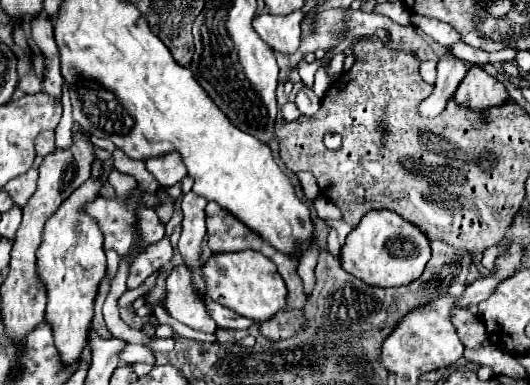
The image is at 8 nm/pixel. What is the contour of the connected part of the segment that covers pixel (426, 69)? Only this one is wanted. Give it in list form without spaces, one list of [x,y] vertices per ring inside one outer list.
[[[423,61],[421,67],[421,77],[427,81],[427,83],[435,83],[435,77],[437,77],[437,69],[435,69],[435,61]]]

